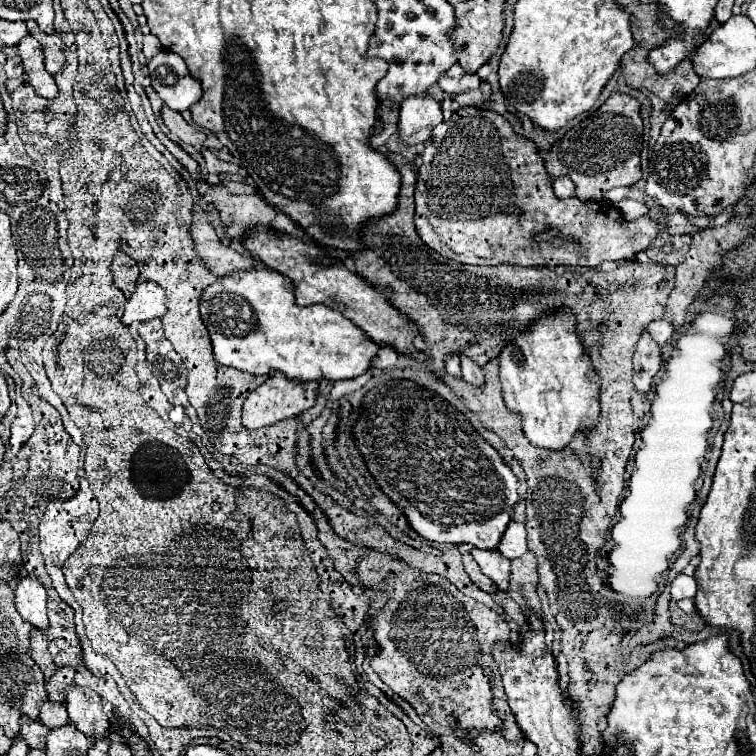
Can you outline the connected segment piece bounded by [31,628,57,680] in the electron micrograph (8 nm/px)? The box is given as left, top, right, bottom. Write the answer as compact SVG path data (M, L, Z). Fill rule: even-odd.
M33 628L31 632L31 658L39 664L39 668L43 670L43 676L45 680L49 680L55 672L57 672L57 666L53 664L49 652L47 652L47 638L43 632L37 632Z

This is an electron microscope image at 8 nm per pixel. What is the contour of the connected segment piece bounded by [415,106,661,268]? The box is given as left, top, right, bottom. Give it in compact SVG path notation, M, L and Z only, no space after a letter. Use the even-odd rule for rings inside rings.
M463 106L459 112L455 112L451 116L449 122L441 122L437 128L433 128L433 136L429 138L429 144L425 144L425 150L421 152L421 168L419 168L419 176L417 176L417 186L415 186L415 226L417 226L417 234L421 236L421 240L435 250L437 254L457 260L461 264L487 264L487 266L497 266L497 264L513 264L513 266L559 266L559 264L571 264L571 266L601 266L601 262L619 262L619 260L633 260L639 252L647 250L647 246L657 238L661 224L653 218L649 218L649 214L637 218L637 220L625 220L619 210L607 202L581 202L579 198L567 198L561 200L553 194L551 188L551 176L547 174L545 166L543 166L543 158L537 152L537 146L533 140L525 138L525 136L517 136L513 126L499 116L497 112L491 110L481 110L481 108L469 108ZM547 230L557 230L559 234L553 240L547 242L539 242L535 240L537 234L547 232Z

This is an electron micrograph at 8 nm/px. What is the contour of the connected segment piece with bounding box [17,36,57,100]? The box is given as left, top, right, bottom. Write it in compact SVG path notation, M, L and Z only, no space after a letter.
M27 36L25 40L21 40L21 44L17 44L17 50L25 68L27 82L35 88L35 92L43 98L51 98L51 100L53 96L57 98L57 84L55 78L45 68L45 56L41 44L33 40L33 36Z

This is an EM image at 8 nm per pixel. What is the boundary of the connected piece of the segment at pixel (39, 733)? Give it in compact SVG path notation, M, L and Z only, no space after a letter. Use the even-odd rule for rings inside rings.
M27 716L21 718L21 738L29 744L29 748L45 748L47 734L49 730L41 722L29 720Z

